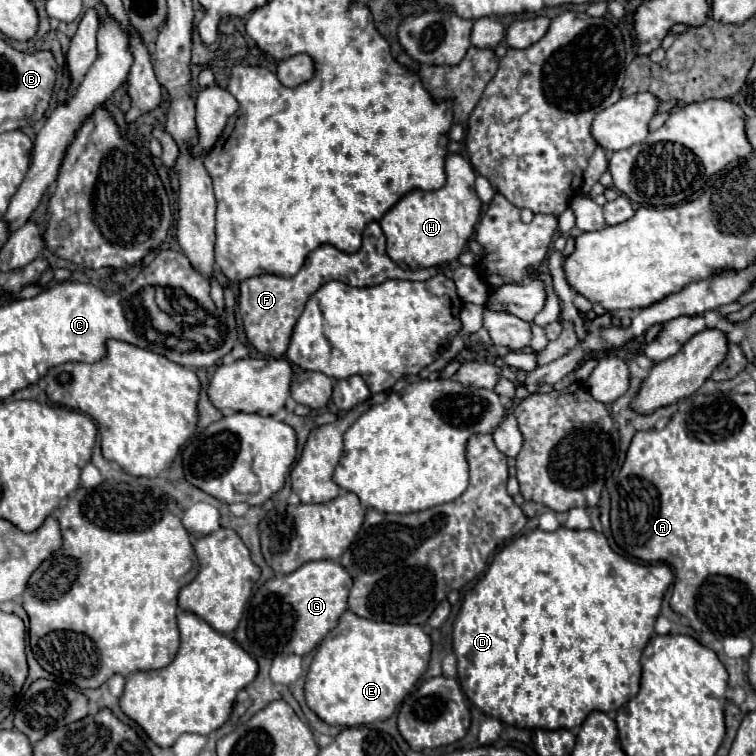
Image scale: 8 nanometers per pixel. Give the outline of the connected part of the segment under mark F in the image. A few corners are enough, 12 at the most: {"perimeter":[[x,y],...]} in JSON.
{"perimeter":[[370,222],[354,254],[324,244],[294,278],[240,282],[246,340],[282,356],[306,300],[340,280],[428,280],[438,268],[402,270]]}

